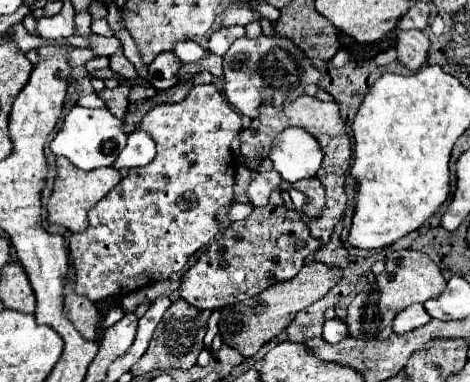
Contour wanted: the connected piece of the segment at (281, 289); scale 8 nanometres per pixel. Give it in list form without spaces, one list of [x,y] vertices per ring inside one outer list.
[[[310,262],[310,264],[304,264],[304,268],[300,270],[300,274],[296,278],[278,282],[278,284],[266,288],[264,292],[260,292],[258,296],[248,298],[246,302],[238,302],[234,306],[222,308],[220,310],[222,318],[220,318],[218,326],[220,326],[220,336],[222,336],[224,344],[238,350],[244,358],[254,356],[266,342],[270,342],[280,332],[284,332],[300,310],[304,310],[306,306],[310,306],[316,300],[320,300],[322,296],[326,296],[326,292],[330,288],[334,288],[340,282],[340,278],[342,278],[342,268],[328,266],[322,262]]]

